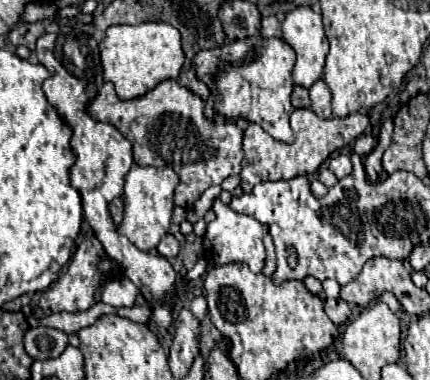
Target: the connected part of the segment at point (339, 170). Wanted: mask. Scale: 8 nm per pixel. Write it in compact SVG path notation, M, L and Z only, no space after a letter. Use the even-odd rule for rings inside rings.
M335 154L329 162L329 170L337 176L337 178L345 178L347 174L351 174L351 160L345 154Z

